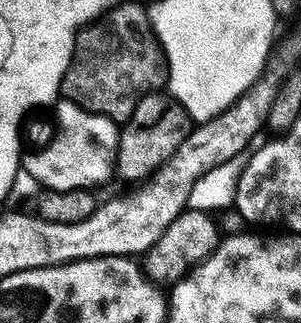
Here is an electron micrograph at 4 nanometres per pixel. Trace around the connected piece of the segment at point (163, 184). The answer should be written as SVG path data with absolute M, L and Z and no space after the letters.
M245 92L232 107L222 112L222 114L211 119L207 123L200 123L185 137L185 141L175 152L172 153L163 162L162 167L150 176L142 184L140 191L131 191L128 195L123 195L120 199L111 199L107 204L103 204L96 208L94 214L88 219L91 223L91 233L93 237L101 237L97 241L97 257L105 257L106 255L125 255L128 257L139 257L146 253L147 250L157 241L157 237L161 237L161 233L165 233L165 229L169 229L169 225L173 225L176 217L182 211L188 210L190 201L190 190L193 189L194 183L197 182L203 174L209 173L214 167L220 166L223 162L229 161L231 158L237 158L244 154L245 149L251 143L251 138L260 130L261 132L267 126L267 118L269 117L269 108L265 103L257 101L253 95Z

